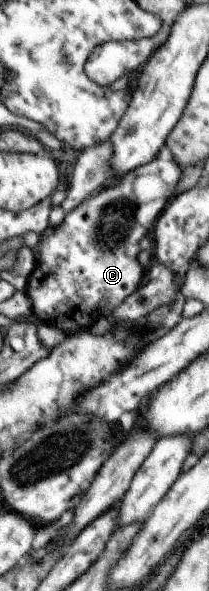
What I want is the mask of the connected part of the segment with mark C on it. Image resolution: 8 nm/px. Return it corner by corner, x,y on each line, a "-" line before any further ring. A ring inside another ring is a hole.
164,149
159,156
156,157
156,160
152,161
149,165
142,166
134,172
128,173
121,182
113,181
103,189
100,189
98,194
84,201
84,203
82,203
80,207
76,207
74,211
67,213
65,218
60,221
58,225
54,225
47,230
48,237
46,237
45,243
42,243
42,249
40,249
40,253
38,253
35,269
28,278
25,290
31,301
32,313
41,323
56,326
63,330
66,335
74,335
92,329
100,317
108,317
108,315
103,315
104,309
108,309
109,313
113,313
114,309
124,304
128,297
131,297
132,293
135,293
141,287
146,280
147,265
140,263
140,259
138,259
138,255
140,255
140,251
142,251
142,249
140,249
140,241
142,241
145,236
151,236
156,226
156,221
158,221
158,217
163,216
163,212
176,197
176,187
178,187
181,178
181,166
176,163
172,151

